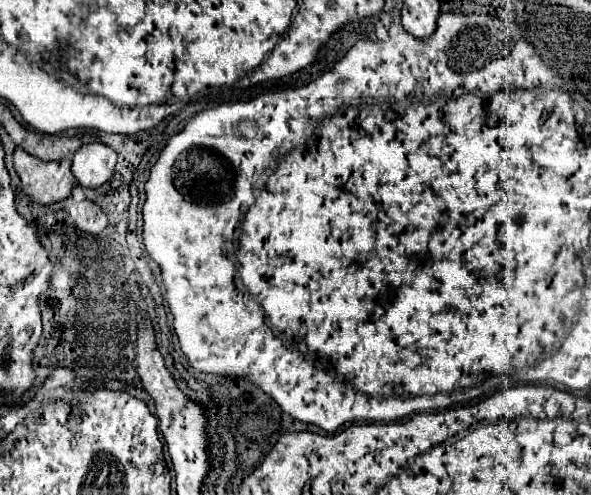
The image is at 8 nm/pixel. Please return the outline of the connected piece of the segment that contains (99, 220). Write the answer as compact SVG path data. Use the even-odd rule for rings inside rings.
M65 198L61 202L55 202L49 206L51 210L65 210L69 212L69 216L75 220L75 226L87 234L99 234L107 224L107 216L103 214L103 210L89 200L81 200L75 202L71 198Z

